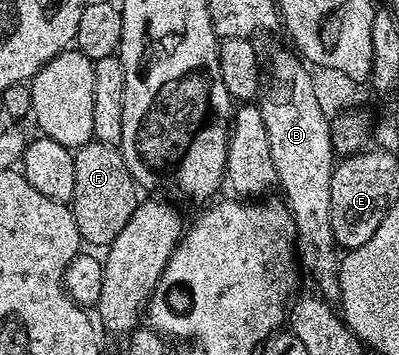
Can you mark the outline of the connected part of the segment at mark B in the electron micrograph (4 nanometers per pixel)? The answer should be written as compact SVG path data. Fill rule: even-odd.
M278 51L272 58L272 84L265 89L259 101L263 124L269 137L270 156L274 163L279 189L282 188L286 205L295 221L298 256L314 278L319 295L329 303L337 303L341 296L340 250L330 228L330 184L335 170L336 153L332 146L329 128L331 121L316 99L311 69L291 51Z

